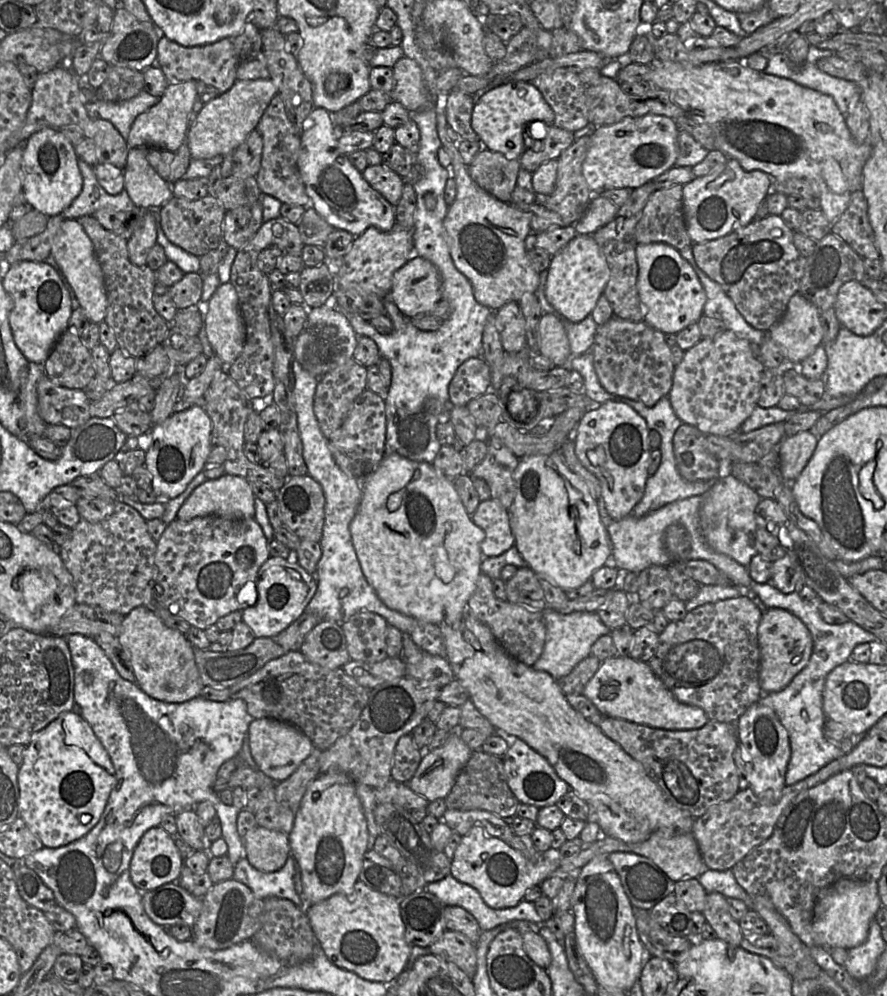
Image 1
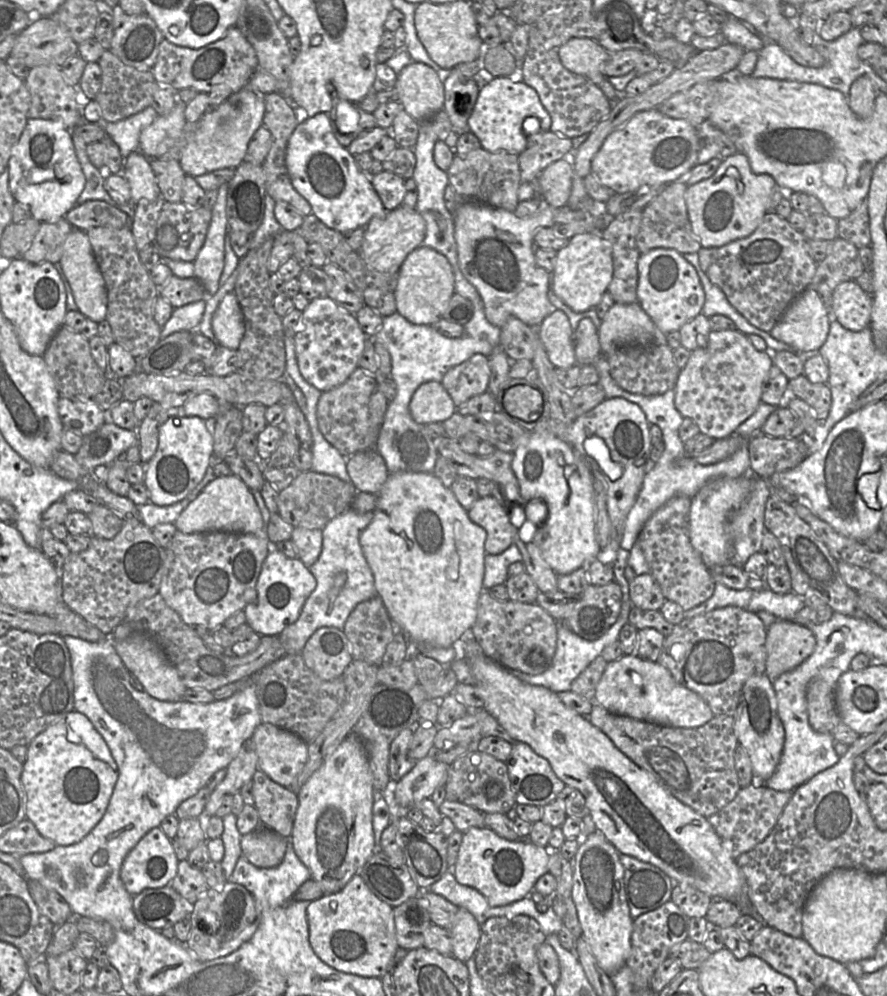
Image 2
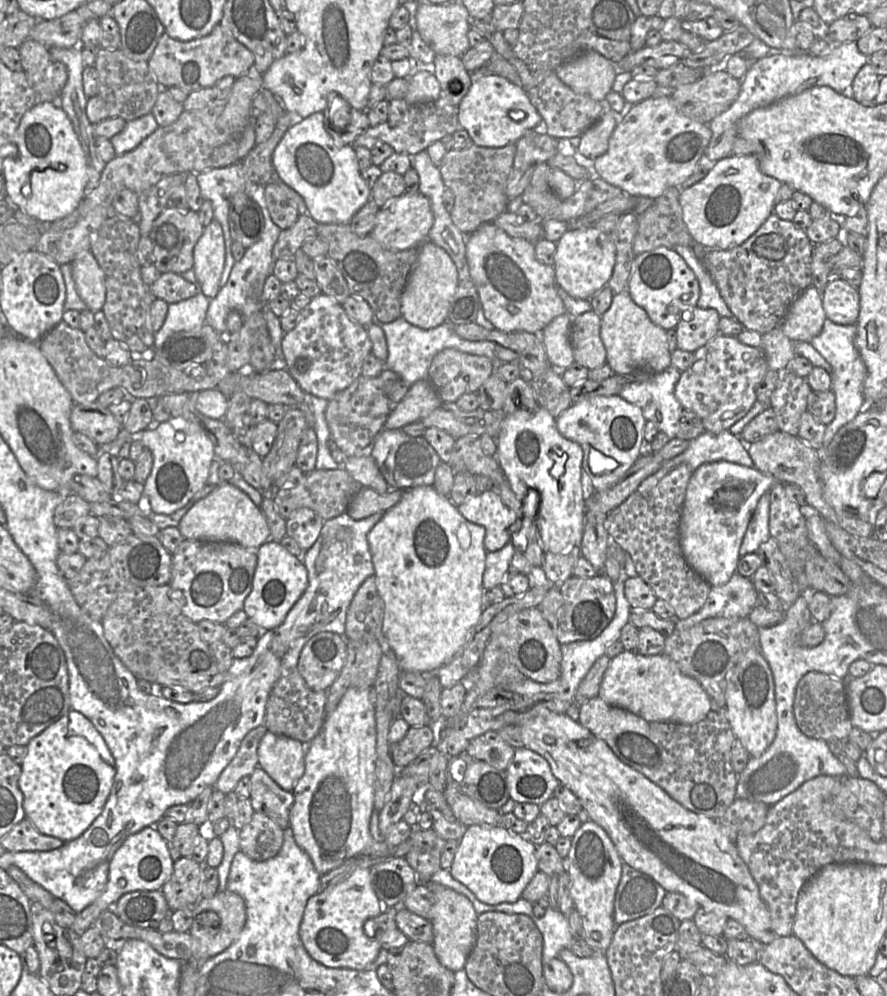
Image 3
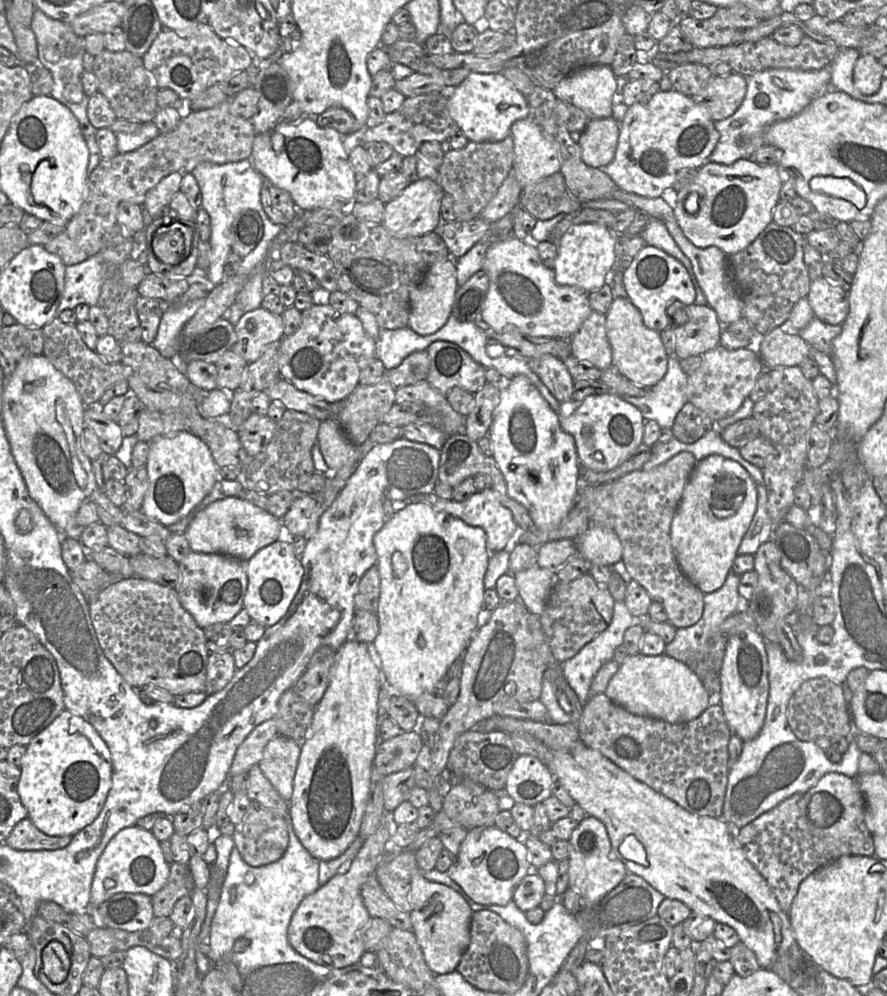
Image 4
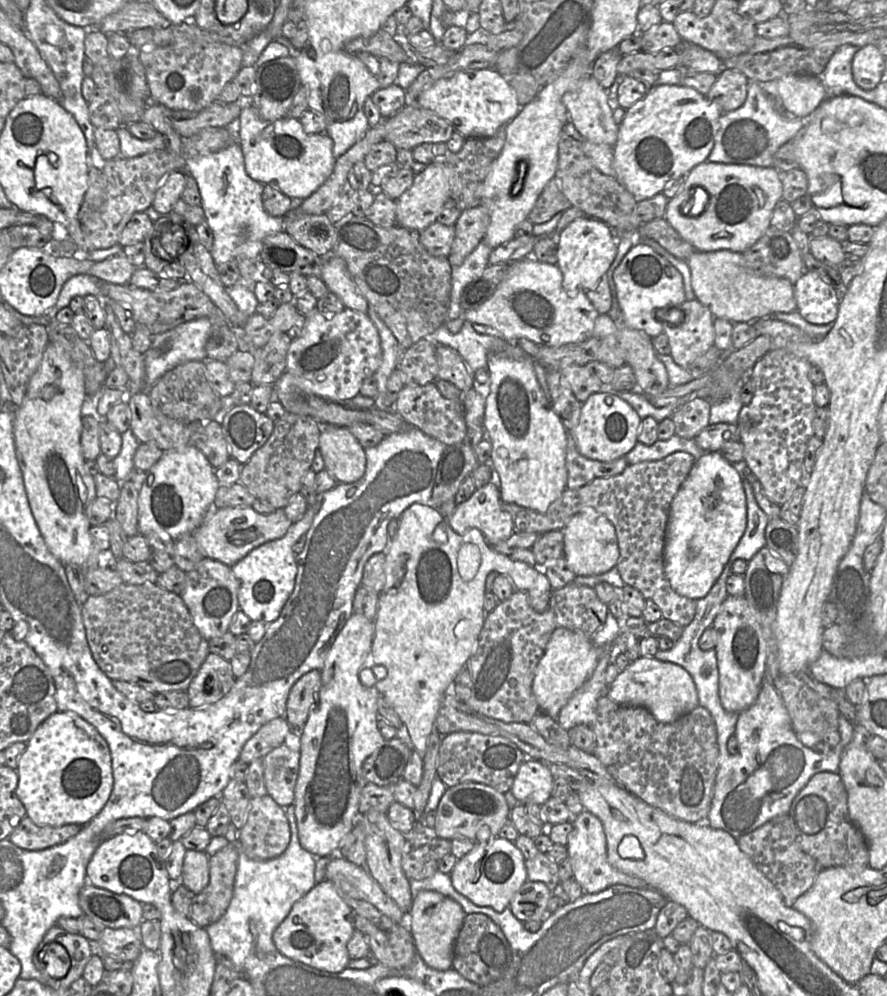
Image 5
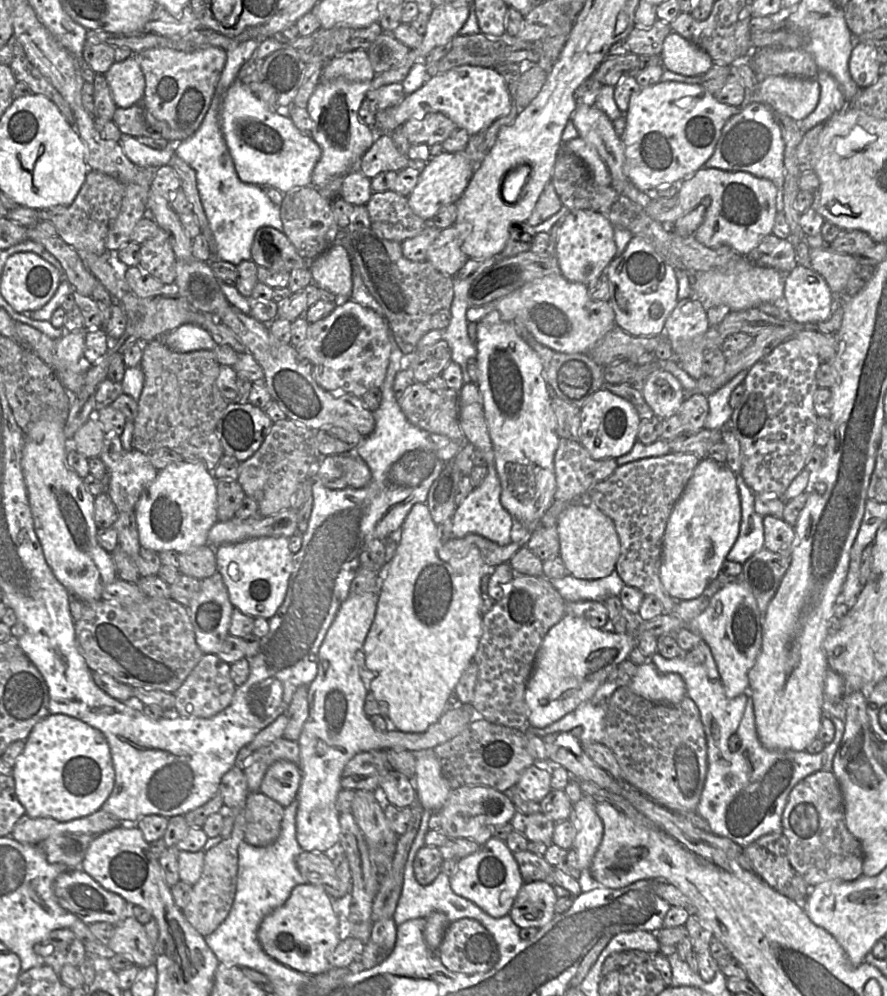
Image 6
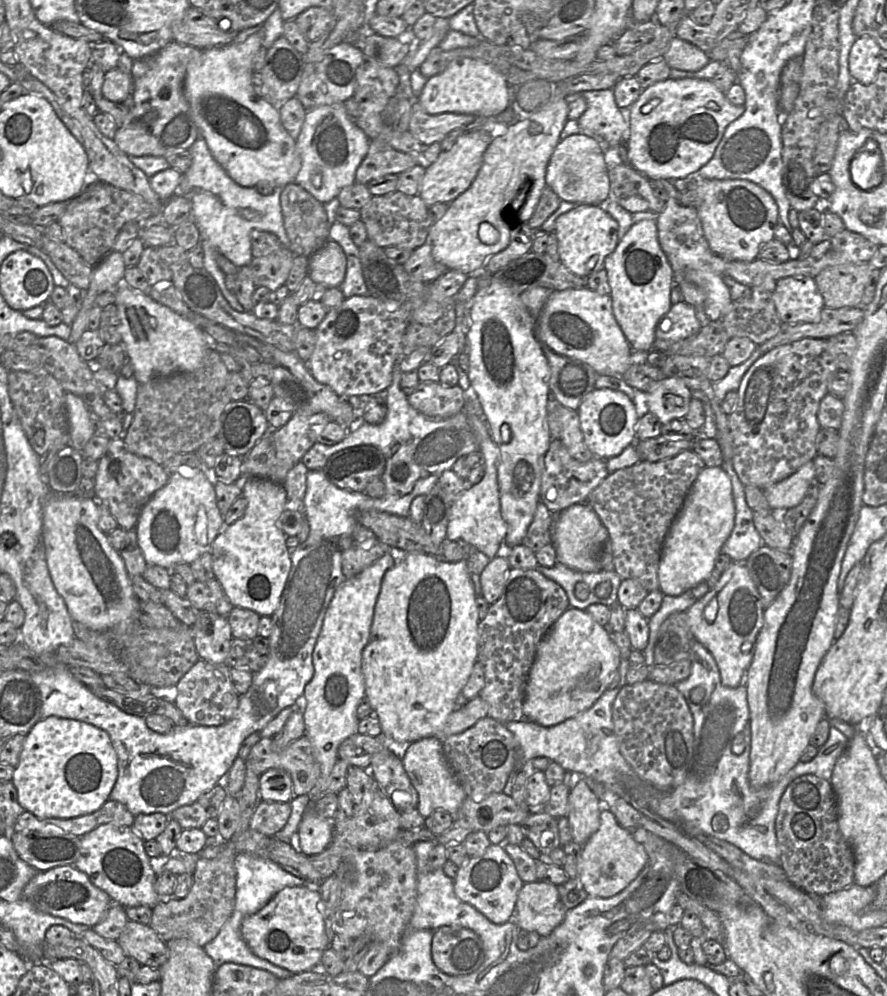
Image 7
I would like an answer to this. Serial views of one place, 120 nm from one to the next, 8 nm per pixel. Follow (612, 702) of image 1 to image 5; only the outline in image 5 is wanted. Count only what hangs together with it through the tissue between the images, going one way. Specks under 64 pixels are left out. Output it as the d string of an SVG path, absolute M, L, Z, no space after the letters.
M641 656L630 662L610 684L607 696L618 704L644 707L662 723L673 722L699 705L691 675L678 664L660 661L654 657Z

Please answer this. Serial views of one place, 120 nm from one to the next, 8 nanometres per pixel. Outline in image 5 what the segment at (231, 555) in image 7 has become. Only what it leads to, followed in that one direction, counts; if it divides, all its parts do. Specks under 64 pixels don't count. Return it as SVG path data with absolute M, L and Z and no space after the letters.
M320 501L308 506L303 516L292 523L283 537L268 541L254 548L243 559L231 566L240 584L238 590L239 609L251 621L269 624L279 617L295 586L297 564L293 545L301 536L305 536L319 508Z

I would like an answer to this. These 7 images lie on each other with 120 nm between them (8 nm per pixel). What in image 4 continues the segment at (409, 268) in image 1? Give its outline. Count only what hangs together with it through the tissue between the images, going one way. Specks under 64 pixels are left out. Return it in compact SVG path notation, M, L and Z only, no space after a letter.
M446 259L432 264L421 283L411 292L408 327L422 336L433 334L442 328L451 315L457 289L454 261Z

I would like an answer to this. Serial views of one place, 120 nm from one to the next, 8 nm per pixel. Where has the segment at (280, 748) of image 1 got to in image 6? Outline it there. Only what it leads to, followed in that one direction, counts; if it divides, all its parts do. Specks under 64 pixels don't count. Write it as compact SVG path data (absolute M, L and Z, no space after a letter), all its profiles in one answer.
M286 760L274 762L266 770L259 791L281 806L289 806L297 799L301 783L301 770Z

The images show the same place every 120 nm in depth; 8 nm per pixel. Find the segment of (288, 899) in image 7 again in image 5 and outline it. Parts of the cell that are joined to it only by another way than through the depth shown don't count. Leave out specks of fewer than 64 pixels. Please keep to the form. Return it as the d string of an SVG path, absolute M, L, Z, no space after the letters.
M324 880L316 884L298 900L288 916L272 935L277 950L285 957L317 970L340 973L351 961L347 944L355 932L355 913L338 895L332 882Z

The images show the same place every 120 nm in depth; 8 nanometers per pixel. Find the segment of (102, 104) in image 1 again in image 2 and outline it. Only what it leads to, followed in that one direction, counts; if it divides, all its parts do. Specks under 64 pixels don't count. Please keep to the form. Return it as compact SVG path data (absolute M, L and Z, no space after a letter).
M152 106L118 122L102 122L106 134L117 144L121 155L126 158L139 150L140 134L157 118L158 114Z

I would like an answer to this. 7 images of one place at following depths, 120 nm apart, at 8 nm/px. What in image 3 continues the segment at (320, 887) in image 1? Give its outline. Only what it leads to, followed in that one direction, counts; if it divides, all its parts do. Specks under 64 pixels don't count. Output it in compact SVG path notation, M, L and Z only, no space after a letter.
M349 688L337 707L325 716L319 733L307 744L304 756L305 771L292 790L294 801L290 809L289 824L297 845L312 860L322 876L340 867L355 856L389 858L390 848L385 841L375 841L370 833L374 810L376 722L375 692L372 688Z

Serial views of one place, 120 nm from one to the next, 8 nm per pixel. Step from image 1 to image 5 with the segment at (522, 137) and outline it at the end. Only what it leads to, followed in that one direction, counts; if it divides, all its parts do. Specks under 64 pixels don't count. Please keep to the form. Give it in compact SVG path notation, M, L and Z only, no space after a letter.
M495 68L461 71L451 78L441 79L423 91L417 97L416 104L446 120L466 139L493 137L503 125L514 119L521 109L508 78L504 78Z

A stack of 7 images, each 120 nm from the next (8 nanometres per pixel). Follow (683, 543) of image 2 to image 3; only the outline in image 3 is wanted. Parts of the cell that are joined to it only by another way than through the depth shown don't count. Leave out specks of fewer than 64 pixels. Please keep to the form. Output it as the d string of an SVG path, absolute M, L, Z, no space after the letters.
M680 464L665 475L656 486L645 492L633 492L623 503L607 514L605 528L610 538L632 558L637 574L653 590L658 599L666 601L675 611L677 619L686 619L705 604L711 585L685 560L679 536L682 507L690 478L694 471L687 464Z

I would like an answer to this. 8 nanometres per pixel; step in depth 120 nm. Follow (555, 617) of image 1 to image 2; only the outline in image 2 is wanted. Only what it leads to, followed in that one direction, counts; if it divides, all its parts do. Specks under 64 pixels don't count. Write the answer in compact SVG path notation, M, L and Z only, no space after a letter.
M619 548L615 561L612 564L613 573L614 573L614 581L619 584L621 591L623 593L622 597L622 605L621 611L616 622L597 640L589 641L581 638L580 636L573 633L566 626L558 624L557 627L557 645L554 657L552 659L551 665L549 668L541 674L538 675L529 675L518 670L509 670L513 675L515 675L520 680L536 686L543 686L548 688L556 693L562 691L570 690L570 686L574 679L578 677L578 675L586 669L586 667L596 658L598 657L603 649L609 644L615 642L619 638L619 633L621 628L629 623L628 617L629 612L633 606L632 601L629 596L629 582L626 580L624 576L624 570L627 566L627 559L629 556L629 551Z

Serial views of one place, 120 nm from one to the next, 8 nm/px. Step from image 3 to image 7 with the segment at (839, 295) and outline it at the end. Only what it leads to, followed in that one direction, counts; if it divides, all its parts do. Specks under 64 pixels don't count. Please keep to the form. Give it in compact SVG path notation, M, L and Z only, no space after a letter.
M791 276L776 281L773 300L783 323L818 322L824 308L815 279Z

